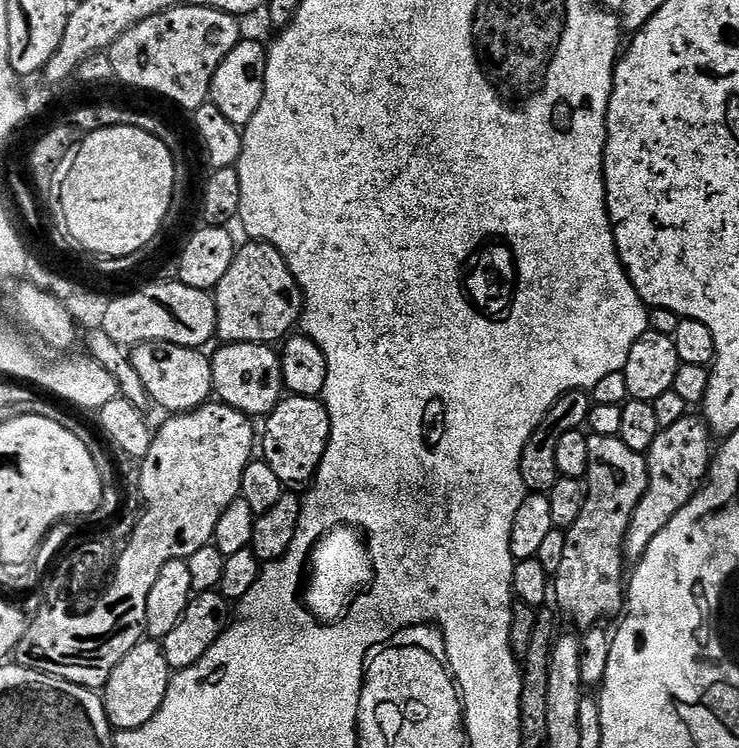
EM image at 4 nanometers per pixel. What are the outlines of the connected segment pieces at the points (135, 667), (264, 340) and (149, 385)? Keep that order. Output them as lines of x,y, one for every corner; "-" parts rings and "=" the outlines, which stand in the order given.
145,638
138,646
134,646
134,650
130,650
130,654
126,654
126,658
122,658
122,662
118,662
118,666
107,673
102,688
106,714
113,729
129,732
138,726
146,726
146,722
158,714
173,675
174,669
166,660
161,641
=
244,242
237,247
234,262
230,262
230,270
218,282
214,295
218,314
216,336
224,344
272,346
283,341
302,320
304,293
282,254
263,242
=
147,340
145,344
135,345
130,352
134,370
138,370
153,405
157,409
165,408
168,414
193,412
213,399
212,362
204,354
198,348
187,348
161,340

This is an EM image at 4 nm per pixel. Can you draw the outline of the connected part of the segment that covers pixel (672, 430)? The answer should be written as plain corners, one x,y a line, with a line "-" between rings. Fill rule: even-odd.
689,414
674,426
660,429
658,438
654,438
654,446
646,453
648,461
648,490
642,502
638,504
624,539
624,554
629,561
638,562
646,554
650,542
666,530
670,518
686,506
700,491
705,483
708,469
714,455
714,433
708,427
707,420
699,415
-
697,416
697,417
696,417

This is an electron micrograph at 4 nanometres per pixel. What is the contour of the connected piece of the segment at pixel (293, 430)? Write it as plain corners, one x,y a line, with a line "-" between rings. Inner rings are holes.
285,395
276,405
276,409
268,413
263,424
262,458
268,463
270,470
274,470
274,474
278,474
278,478
286,486
311,485
316,479
316,472
320,469
326,446
330,442
330,414
323,399
315,396

